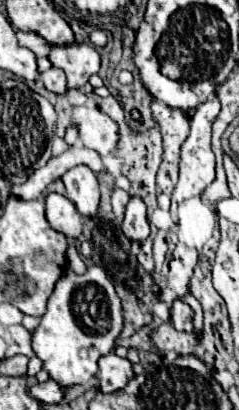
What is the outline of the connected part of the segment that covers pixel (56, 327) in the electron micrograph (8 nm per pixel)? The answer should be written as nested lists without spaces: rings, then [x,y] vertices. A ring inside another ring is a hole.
[[[88,266],[84,274],[74,274],[72,270],[66,270],[64,276],[56,282],[56,288],[48,300],[48,310],[40,320],[40,326],[32,334],[32,350],[44,362],[44,370],[50,374],[52,380],[60,382],[62,386],[86,384],[98,372],[100,356],[106,356],[114,350],[114,342],[120,332],[122,332],[122,304],[104,268]]]

